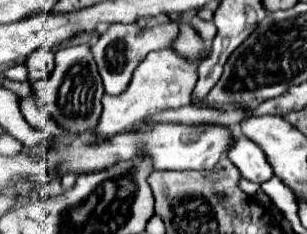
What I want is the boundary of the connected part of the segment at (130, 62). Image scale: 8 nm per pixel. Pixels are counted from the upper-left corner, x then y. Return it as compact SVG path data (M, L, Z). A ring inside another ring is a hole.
M169 21L165 25L159 25L157 29L141 29L137 23L113 23L105 33L99 35L97 43L91 47L99 73L103 77L103 85L105 85L105 93L109 95L119 95L127 89L131 75L135 71L135 67L145 59L145 55L153 49L167 49L171 47L171 39L175 39L175 35L179 35L179 23L177 21Z

